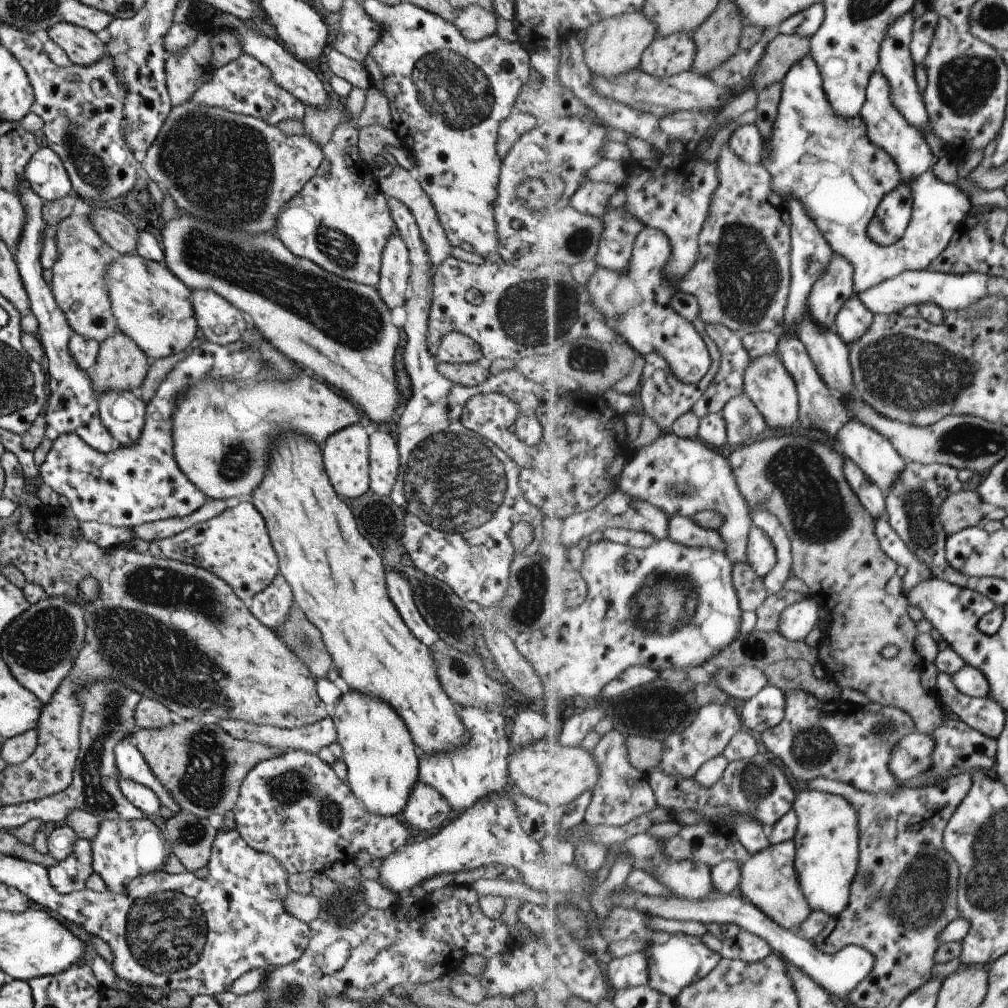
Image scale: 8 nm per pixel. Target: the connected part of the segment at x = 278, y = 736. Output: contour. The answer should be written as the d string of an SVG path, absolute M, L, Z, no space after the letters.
M330 717L298 729L280 729L231 719L217 719L216 725L231 738L274 748L276 756L297 748L317 754L320 748L336 742L336 732Z

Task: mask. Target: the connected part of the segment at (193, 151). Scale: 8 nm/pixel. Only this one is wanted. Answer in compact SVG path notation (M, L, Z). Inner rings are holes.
M191 100L170 105L159 134L140 157L141 168L159 188L163 188L179 213L230 231L273 234L276 214L316 173L323 153L307 135L286 135L277 126L252 116L235 114Z

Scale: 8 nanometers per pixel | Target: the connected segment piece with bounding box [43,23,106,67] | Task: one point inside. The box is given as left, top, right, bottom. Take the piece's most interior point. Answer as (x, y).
(82, 48)

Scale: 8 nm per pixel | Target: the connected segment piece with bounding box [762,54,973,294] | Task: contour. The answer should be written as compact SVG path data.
M807 54L803 60L797 62L787 77L782 82L782 100L780 102L779 116L773 128L773 140L765 144L763 148L762 164L774 175L774 188L789 200L789 196L797 196L805 208L815 220L815 224L823 230L823 236L834 250L834 254L841 254L847 258L855 268L854 292L861 294L865 290L873 288L886 280L898 277L907 271L925 270L929 262L933 262L945 248L949 248L951 238L955 236L955 228L961 221L967 218L973 204L959 186L943 182L935 176L930 169L921 177L915 177L911 181L905 181L913 192L913 216L909 223L907 236L898 240L895 244L881 246L870 236L870 224L878 214L879 205L889 194L902 185L903 175L898 164L882 147L870 140L867 134L867 124L859 115L857 118L843 120L835 114L827 100L826 91L823 88L822 72L818 63L811 54Z

